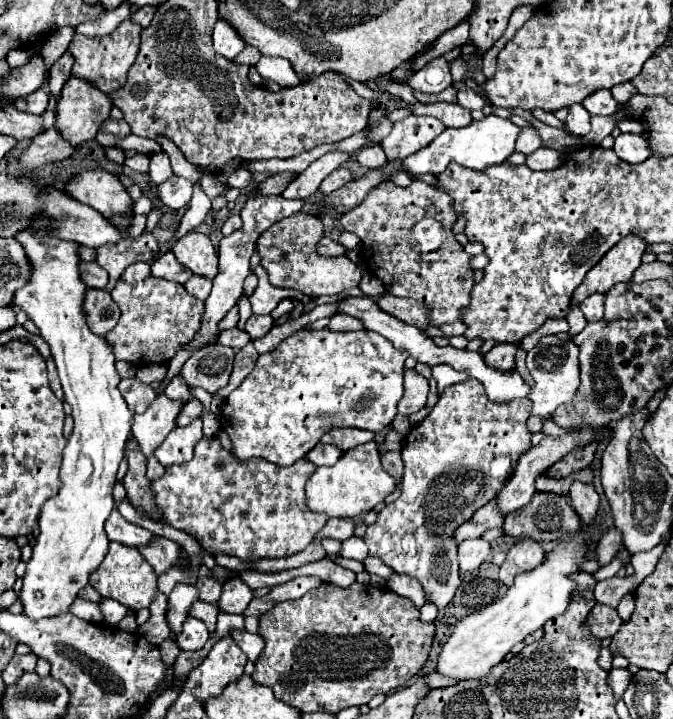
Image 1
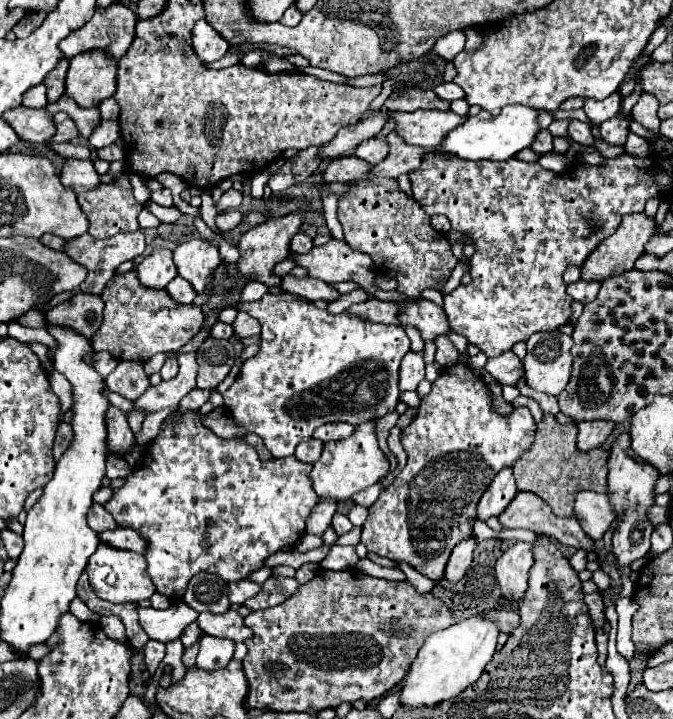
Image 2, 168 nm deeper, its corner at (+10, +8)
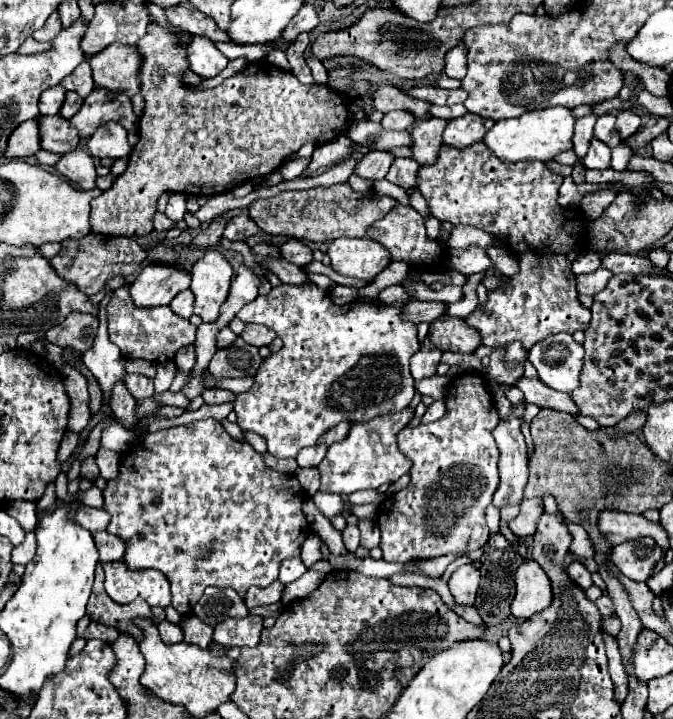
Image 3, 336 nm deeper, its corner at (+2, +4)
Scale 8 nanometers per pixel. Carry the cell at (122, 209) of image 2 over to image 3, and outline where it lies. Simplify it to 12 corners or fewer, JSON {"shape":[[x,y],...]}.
{"shape":[[188,36],[140,40],[144,112],[94,232],[164,192],[224,194],[346,130],[360,100],[272,64],[184,86]]}

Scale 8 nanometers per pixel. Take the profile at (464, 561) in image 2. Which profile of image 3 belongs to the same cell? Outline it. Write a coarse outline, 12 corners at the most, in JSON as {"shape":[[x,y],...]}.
{"shape":[[460,566],[448,580],[458,606],[476,604],[480,572]]}

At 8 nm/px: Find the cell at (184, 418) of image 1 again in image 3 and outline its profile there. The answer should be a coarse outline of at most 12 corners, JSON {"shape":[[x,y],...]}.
{"shape":[[204,390],[206,404],[234,402],[236,394],[230,390]]}

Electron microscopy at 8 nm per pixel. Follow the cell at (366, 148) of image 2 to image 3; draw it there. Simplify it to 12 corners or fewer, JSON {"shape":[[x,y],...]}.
{"shape":[[396,158],[386,180],[410,190],[418,188],[420,164]]}

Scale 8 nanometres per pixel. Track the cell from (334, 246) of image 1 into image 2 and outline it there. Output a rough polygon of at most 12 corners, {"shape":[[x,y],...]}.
{"shape":[[298,232],[290,250],[298,254],[306,254],[314,248],[314,240]]}

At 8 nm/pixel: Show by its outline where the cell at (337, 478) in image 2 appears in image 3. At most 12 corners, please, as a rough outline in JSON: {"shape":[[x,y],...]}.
{"shape":[[414,410],[350,424],[318,464],[320,490],[376,490],[410,472],[396,436]]}

